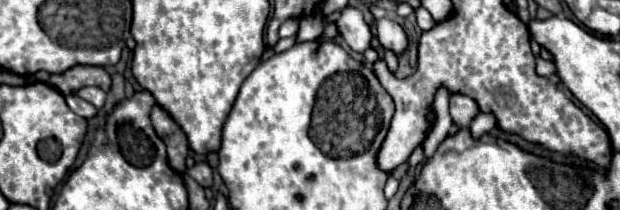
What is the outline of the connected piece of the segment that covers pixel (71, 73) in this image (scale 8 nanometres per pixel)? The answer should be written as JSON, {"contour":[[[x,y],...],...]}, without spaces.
{"contour":[[[73,66],[63,74],[53,74],[49,78],[49,84],[55,86],[65,96],[83,86],[99,86],[101,90],[109,92],[111,74],[107,72],[107,68],[101,68],[101,66]]]}

